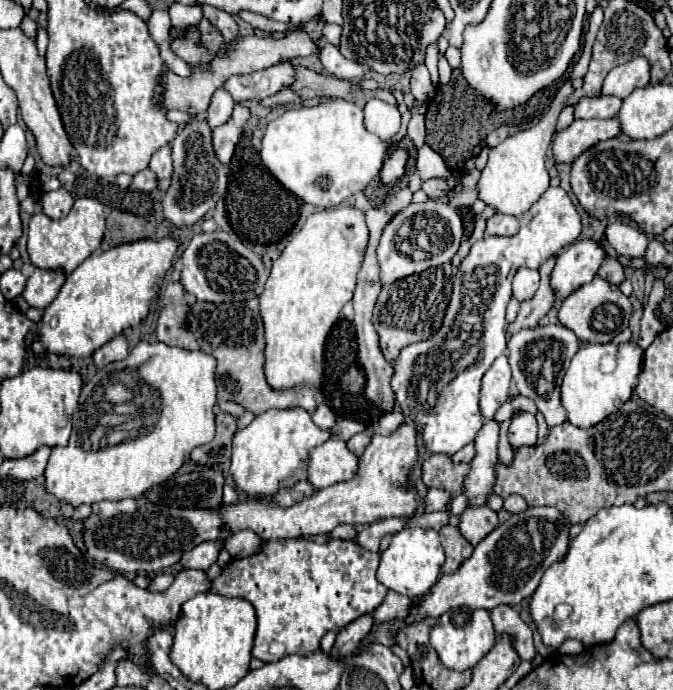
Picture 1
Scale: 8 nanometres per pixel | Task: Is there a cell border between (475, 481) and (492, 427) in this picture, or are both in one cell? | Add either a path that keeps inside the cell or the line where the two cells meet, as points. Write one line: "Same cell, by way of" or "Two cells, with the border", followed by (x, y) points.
Same cell, by way of (486, 455)

